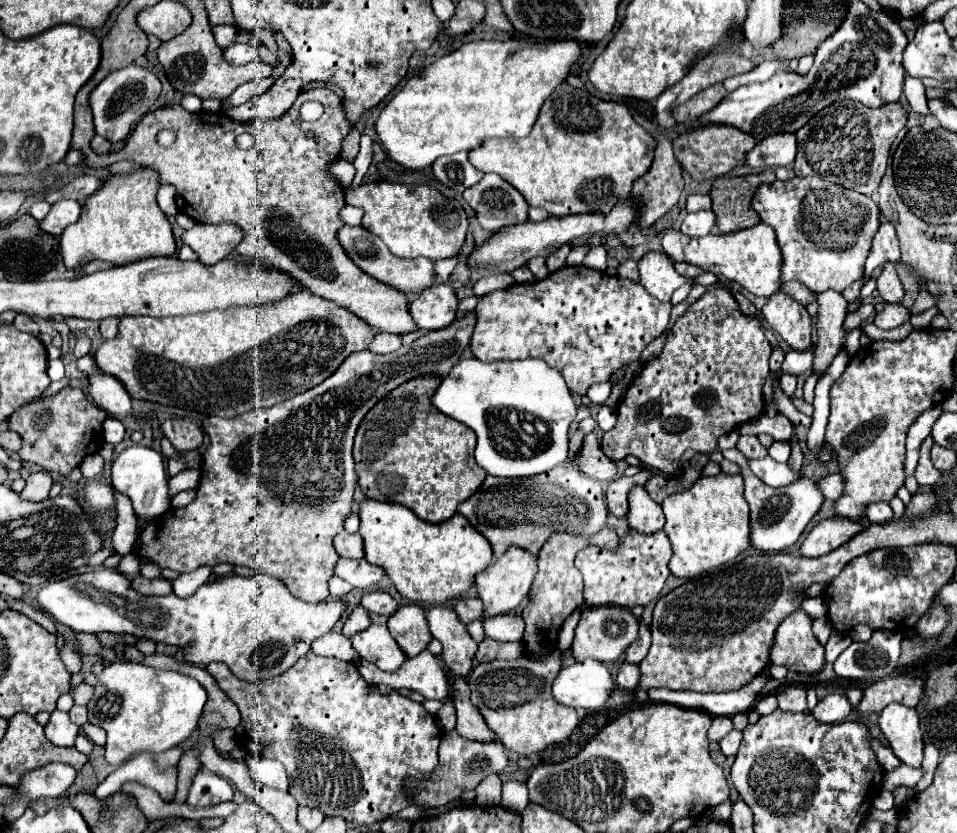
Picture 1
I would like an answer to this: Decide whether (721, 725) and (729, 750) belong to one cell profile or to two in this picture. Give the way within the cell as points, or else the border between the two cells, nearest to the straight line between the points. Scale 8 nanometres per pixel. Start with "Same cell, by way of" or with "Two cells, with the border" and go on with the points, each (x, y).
Two cells, with the border (719, 743), (727, 734), (729, 734), (729, 732), (731, 732), (731, 730), (734, 730)

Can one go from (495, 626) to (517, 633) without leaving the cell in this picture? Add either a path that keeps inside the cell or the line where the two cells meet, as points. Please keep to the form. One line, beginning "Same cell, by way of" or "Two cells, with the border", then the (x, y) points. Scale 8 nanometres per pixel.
Same cell, by way of (506, 630)

